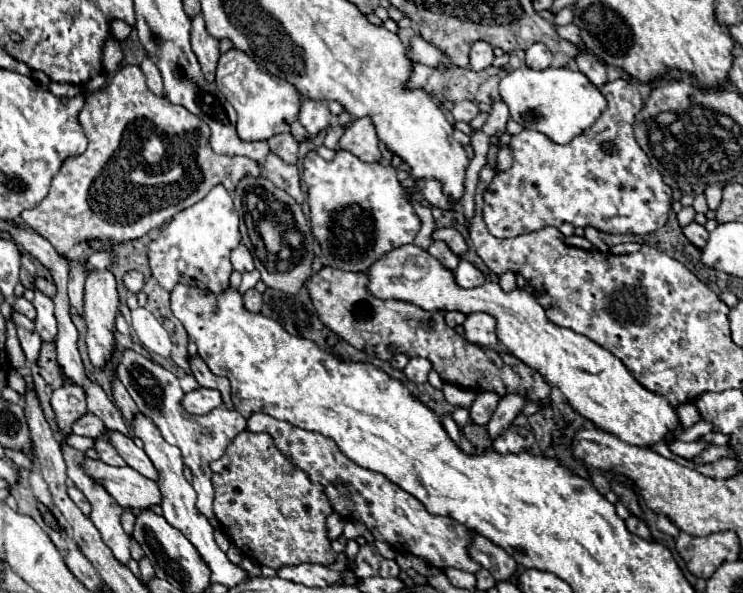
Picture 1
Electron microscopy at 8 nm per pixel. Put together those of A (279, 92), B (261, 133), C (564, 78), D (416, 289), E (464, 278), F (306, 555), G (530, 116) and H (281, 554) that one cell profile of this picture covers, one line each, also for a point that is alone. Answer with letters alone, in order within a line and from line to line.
A B
C G
D
E
F H

